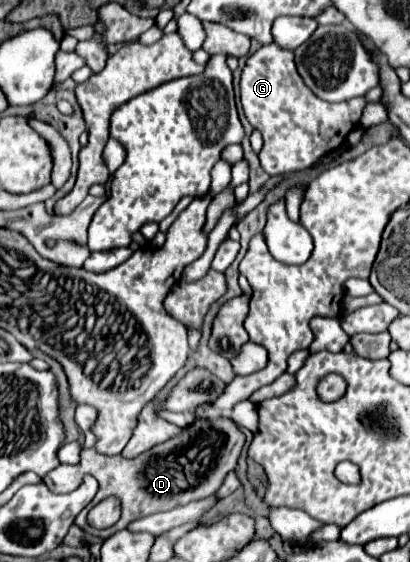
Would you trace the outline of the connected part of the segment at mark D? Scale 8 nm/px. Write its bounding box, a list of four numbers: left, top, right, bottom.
[44,416,246,538]

